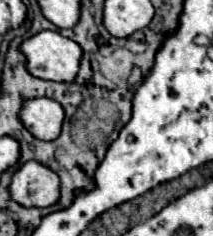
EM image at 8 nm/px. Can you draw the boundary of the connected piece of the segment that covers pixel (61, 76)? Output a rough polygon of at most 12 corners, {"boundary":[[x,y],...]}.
{"boundary":[[55,30],[23,40],[31,76],[71,82],[79,44]]}

